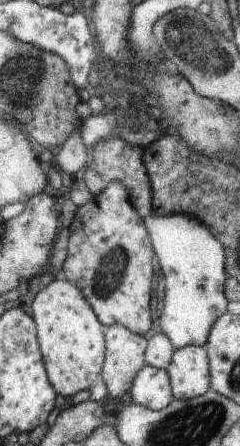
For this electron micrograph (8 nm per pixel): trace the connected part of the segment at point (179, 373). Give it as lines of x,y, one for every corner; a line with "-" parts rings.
185,346
173,354
172,363
166,371
171,377
172,391
177,400
189,400
207,393
211,389
211,365
204,346

